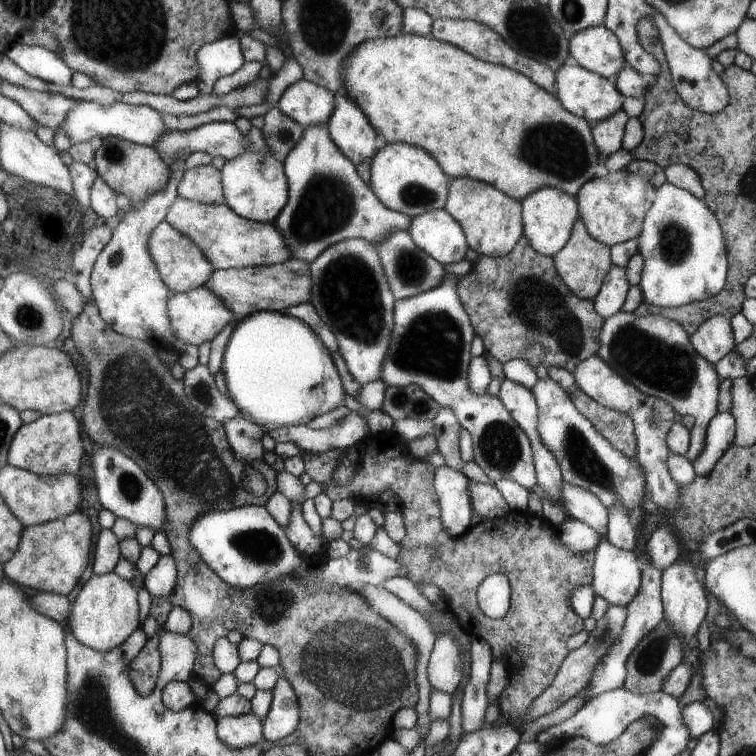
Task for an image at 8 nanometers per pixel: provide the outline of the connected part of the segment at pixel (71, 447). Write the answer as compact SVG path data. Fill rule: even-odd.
M72 411L42 415L40 418L23 423L10 452L10 465L36 473L37 475L56 476L60 474L77 474L82 460L82 436L80 424Z

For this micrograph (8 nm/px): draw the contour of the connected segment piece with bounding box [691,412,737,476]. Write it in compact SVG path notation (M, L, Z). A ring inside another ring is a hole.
M722 412L716 414L708 424L706 430L706 446L700 452L700 456L691 462L695 465L695 471L699 476L710 474L717 460L728 450L734 446L734 432L736 428L736 420L731 412Z

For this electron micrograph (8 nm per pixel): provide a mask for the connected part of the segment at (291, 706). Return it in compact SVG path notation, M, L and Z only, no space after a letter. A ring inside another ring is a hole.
M278 678L273 694L270 712L263 720L263 738L267 742L278 742L292 734L300 724L298 695L286 678Z

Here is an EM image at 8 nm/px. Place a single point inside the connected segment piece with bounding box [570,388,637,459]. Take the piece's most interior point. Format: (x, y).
(618, 428)

